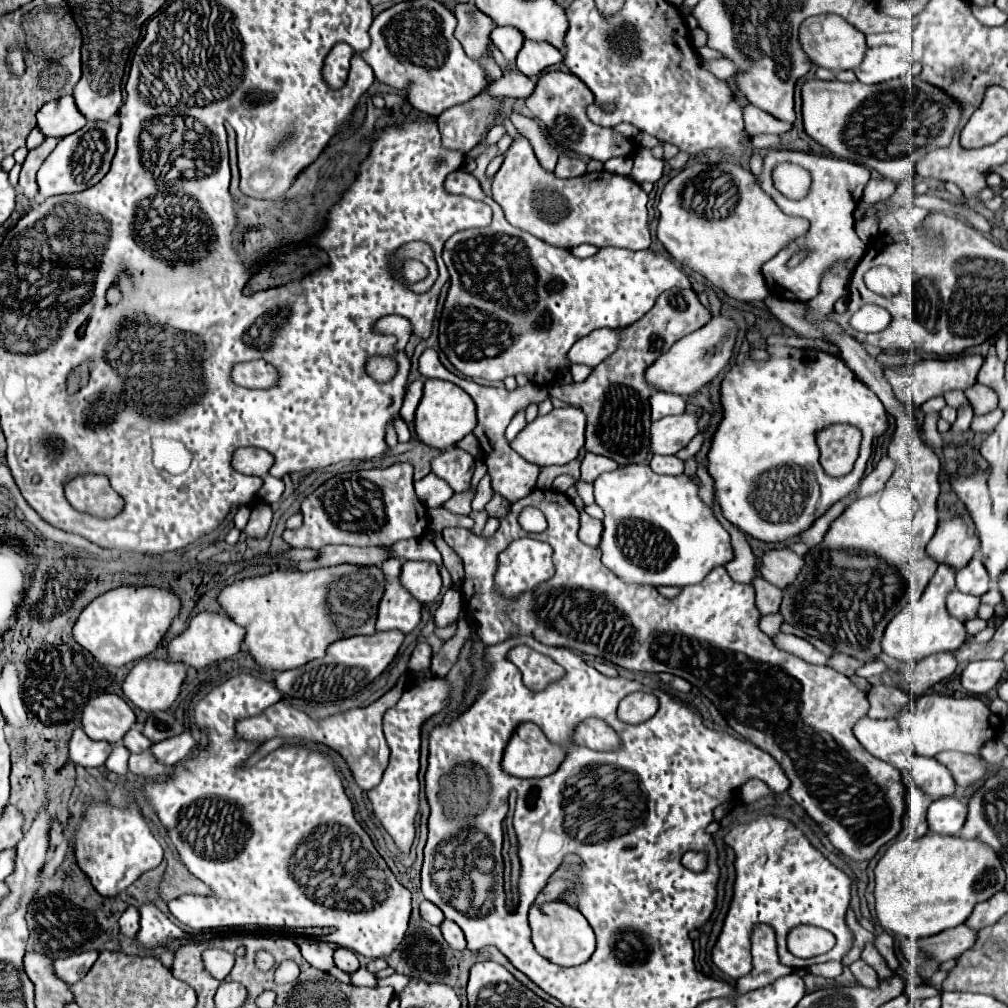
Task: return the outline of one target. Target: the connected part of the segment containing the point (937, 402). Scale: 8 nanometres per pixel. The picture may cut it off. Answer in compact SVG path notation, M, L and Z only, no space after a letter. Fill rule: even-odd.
M934 397L934 399L926 401L926 403L920 407L920 411L922 411L924 415L930 415L930 413L940 413L940 409L942 409L944 405L946 405L946 403L944 403L944 399L942 399L942 397Z

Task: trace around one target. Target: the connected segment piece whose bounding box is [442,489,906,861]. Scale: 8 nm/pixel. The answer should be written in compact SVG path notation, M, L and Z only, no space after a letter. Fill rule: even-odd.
M534 489L528 497L524 497L524 499L520 499L520 501L516 501L516 503L510 505L510 511L506 513L506 517L500 519L498 531L496 531L492 537L488 537L488 539L476 537L474 533L470 533L470 529L462 529L462 527L446 527L446 529L442 531L444 541L456 551L456 555L458 555L458 557L462 559L462 563L464 563L462 601L464 601L466 613L476 621L476 635L478 635L478 639L480 639L484 645L494 645L494 643L504 641L504 639L510 637L510 635L522 633L522 635L532 635L534 639L538 639L538 641L542 641L542 643L546 643L546 645L562 645L562 647L568 647L568 649L578 649L578 651L582 651L582 653L602 657L602 659L612 661L614 665L620 665L620 667L630 669L630 671L648 671L648 673L662 673L662 671L666 671L666 673L678 675L678 677L690 681L692 685L696 685L696 687L716 705L716 709L722 713L722 717L726 719L726 723L728 723L738 735L742 735L746 741L750 741L750 743L758 745L760 749L764 749L766 753L770 753L770 755L782 765L784 773L788 775L788 779L790 779L790 783L792 783L790 789L788 789L788 793L790 793L792 799L794 799L796 803L800 803L800 805L806 809L806 813L826 831L830 843L832 843L842 855L846 855L846 857L852 859L852 861L870 861L870 859L878 853L880 845L884 845L886 841L890 841L890 839L894 839L894 837L898 835L898 831L902 829L902 817L904 817L904 813L906 813L906 801L904 801L904 791L906 791L906 789L904 789L904 783L902 783L902 775L900 775L900 771L898 771L896 767L888 765L886 761L880 761L880 759L872 757L872 755L854 739L854 733L852 733L852 727L856 725L856 721L862 719L862 717L868 713L868 709L870 709L870 703L866 701L866 693L864 693L864 691L860 691L846 675L834 671L832 667L812 665L812 663L802 661L800 657L794 657L792 653L786 653L786 651L778 649L778 647L774 645L774 641L772 641L766 633L762 633L760 627L758 627L762 615L760 615L760 611L758 611L758 607L756 607L756 603L754 603L754 587L752 587L752 585L734 583L724 567L712 569L712 571L706 575L706 579L704 579L702 583L698 583L698 585L688 585L688 587L684 587L684 589L680 591L680 595L676 595L674 599L666 599L666 597L662 597L652 585L630 585L630 583L622 581L620 577L614 577L614 573L610 573L610 569L606 569L606 567L602 565L602 561L600 561L600 555L602 555L600 547L588 547L588 545L584 545L584 543L578 539L578 529L580 529L580 515L578 515L576 507L572 505L572 501L570 501L564 493L556 493L556 491L550 491L550 489L546 489L546 491L544 491L544 489ZM526 505L534 505L534 507L538 507L538 509L546 515L546 521L548 521L548 529L546 529L546 531L542 531L542 533L538 533L538 535L530 535L530 533L526 533L526 531L518 525L518 515L520 515L522 507L526 507ZM520 537L538 537L538 539L550 543L550 547L554 549L554 567L556 567L556 573L554 573L554 577L552 577L550 581L538 585L534 591L522 593L520 599L506 603L500 595L494 593L494 579L492 579L492 577L494 577L494 571L496 571L498 553L506 549L506 541L514 541L514 539L520 539Z

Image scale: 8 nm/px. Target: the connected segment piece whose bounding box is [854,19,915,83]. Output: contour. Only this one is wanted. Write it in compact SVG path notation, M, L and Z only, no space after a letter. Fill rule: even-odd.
M894 19L894 29L884 31L892 33L896 45L882 45L874 49L866 49L864 61L854 71L858 81L862 83L882 83L894 77L908 75L913 57L913 20Z

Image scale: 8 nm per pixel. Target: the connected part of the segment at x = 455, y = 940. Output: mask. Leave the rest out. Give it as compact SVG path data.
M444 921L442 925L440 925L440 929L442 929L442 935L444 935L444 939L448 941L448 945L452 947L452 949L458 949L458 951L464 951L466 949L466 939L464 939L464 933L462 933L462 929L454 923L454 921Z

